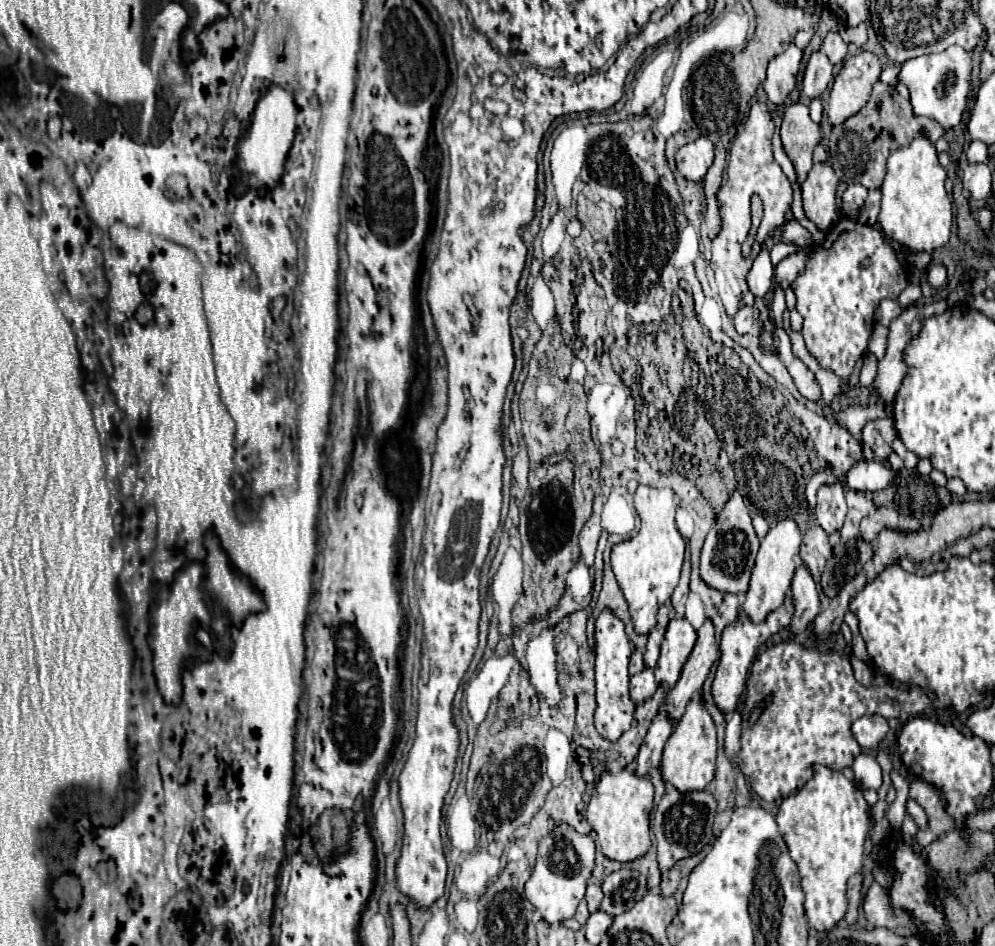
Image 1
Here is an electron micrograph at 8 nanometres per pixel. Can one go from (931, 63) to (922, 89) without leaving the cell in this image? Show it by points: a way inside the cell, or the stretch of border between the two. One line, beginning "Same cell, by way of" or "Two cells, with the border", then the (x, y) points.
Same cell, by way of (928, 82)

